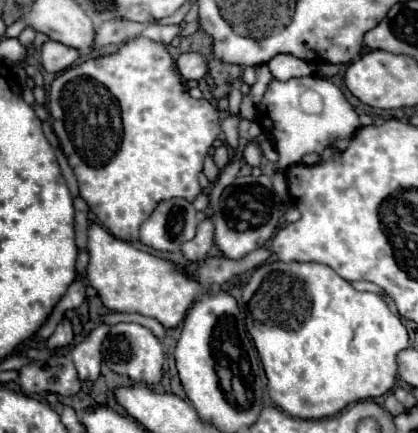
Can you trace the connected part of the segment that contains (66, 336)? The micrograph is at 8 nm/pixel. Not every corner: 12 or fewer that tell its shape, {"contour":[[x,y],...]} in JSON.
{"contour":[[70,321],[58,323],[46,347],[66,347],[74,337]]}

